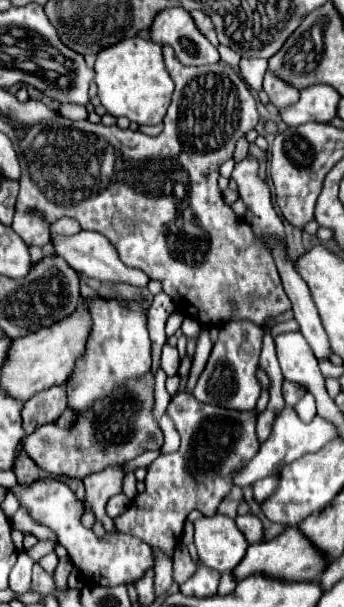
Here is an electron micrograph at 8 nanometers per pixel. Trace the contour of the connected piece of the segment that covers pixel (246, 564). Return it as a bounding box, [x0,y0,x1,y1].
[231,528,325,582]

